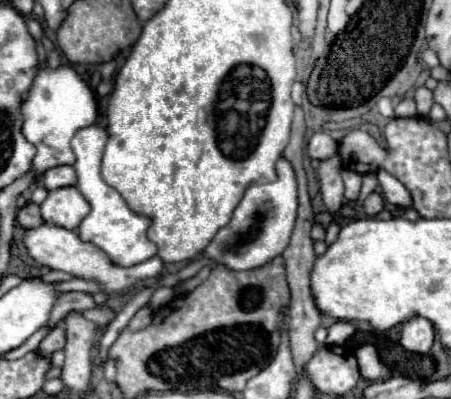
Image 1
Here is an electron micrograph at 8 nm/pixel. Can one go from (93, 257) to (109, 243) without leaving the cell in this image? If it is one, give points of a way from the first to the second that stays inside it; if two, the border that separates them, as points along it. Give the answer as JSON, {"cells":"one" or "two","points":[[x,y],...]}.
{"cells":"two","points":[[76,230],[82,241],[92,243],[92,245],[101,249],[108,256],[111,264],[118,267],[130,268],[157,256]]}

